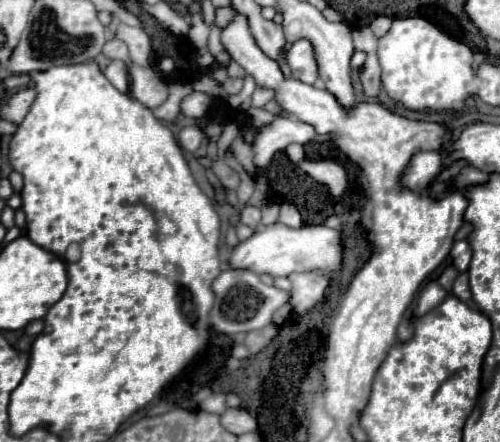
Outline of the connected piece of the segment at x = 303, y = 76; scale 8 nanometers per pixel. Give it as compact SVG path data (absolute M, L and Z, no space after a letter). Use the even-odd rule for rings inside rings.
M299 39L291 45L287 53L287 63L297 81L313 85L319 79L317 59L313 57L313 45L309 43L309 39Z

